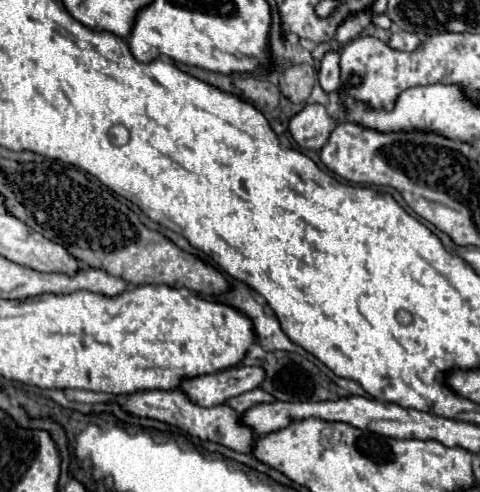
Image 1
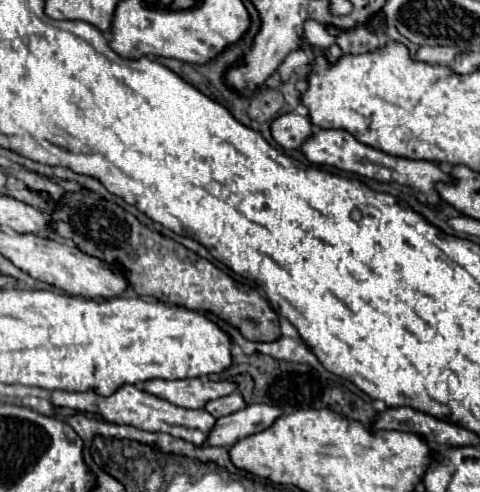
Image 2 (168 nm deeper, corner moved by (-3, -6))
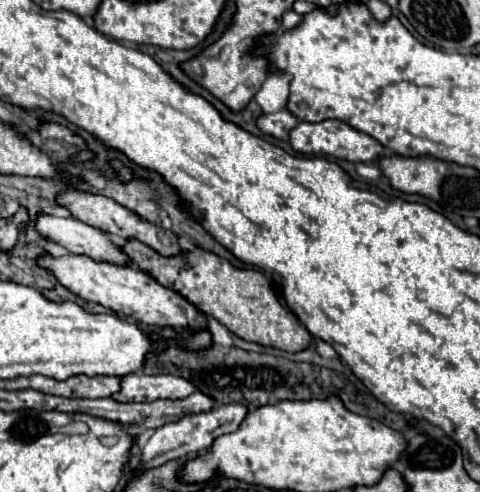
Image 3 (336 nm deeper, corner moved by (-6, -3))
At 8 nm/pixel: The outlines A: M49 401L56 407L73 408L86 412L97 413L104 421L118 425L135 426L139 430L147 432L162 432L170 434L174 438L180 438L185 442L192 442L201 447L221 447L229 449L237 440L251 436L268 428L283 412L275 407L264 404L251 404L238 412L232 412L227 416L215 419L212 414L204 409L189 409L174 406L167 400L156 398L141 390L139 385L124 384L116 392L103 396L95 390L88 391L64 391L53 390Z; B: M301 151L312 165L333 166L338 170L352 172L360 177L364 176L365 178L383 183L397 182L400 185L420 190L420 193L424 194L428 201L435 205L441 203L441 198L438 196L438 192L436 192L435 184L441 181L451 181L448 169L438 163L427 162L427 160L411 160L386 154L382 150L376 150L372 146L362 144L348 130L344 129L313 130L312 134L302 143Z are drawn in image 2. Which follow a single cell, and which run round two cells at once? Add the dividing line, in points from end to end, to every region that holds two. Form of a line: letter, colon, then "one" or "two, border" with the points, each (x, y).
A: two, border (215, 419), (213, 426), (207, 434), (207, 438), (200, 444)
B: one

